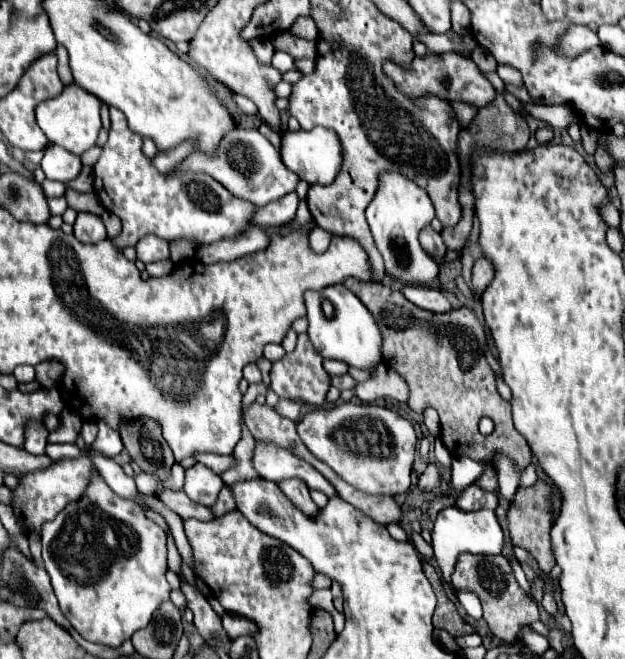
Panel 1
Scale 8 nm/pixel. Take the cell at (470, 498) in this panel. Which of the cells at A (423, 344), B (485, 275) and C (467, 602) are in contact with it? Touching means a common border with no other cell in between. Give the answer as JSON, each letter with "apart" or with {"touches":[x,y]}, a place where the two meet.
{"A":{"touches":[484,489]},"B":"apart","C":"apart"}

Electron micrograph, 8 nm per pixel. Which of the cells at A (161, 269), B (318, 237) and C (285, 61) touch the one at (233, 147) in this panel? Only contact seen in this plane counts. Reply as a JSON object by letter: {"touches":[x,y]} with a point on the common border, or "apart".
{"A":"apart","B":"apart","C":"apart"}

